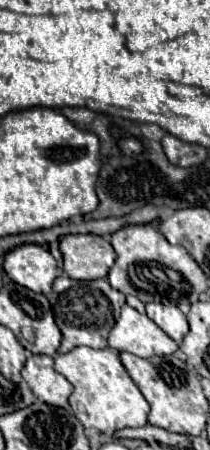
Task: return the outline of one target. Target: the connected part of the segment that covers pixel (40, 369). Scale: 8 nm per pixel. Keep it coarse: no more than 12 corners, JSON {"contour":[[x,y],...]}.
{"contour":[[31,355],[21,371],[33,395],[71,409],[73,385],[47,355]]}

